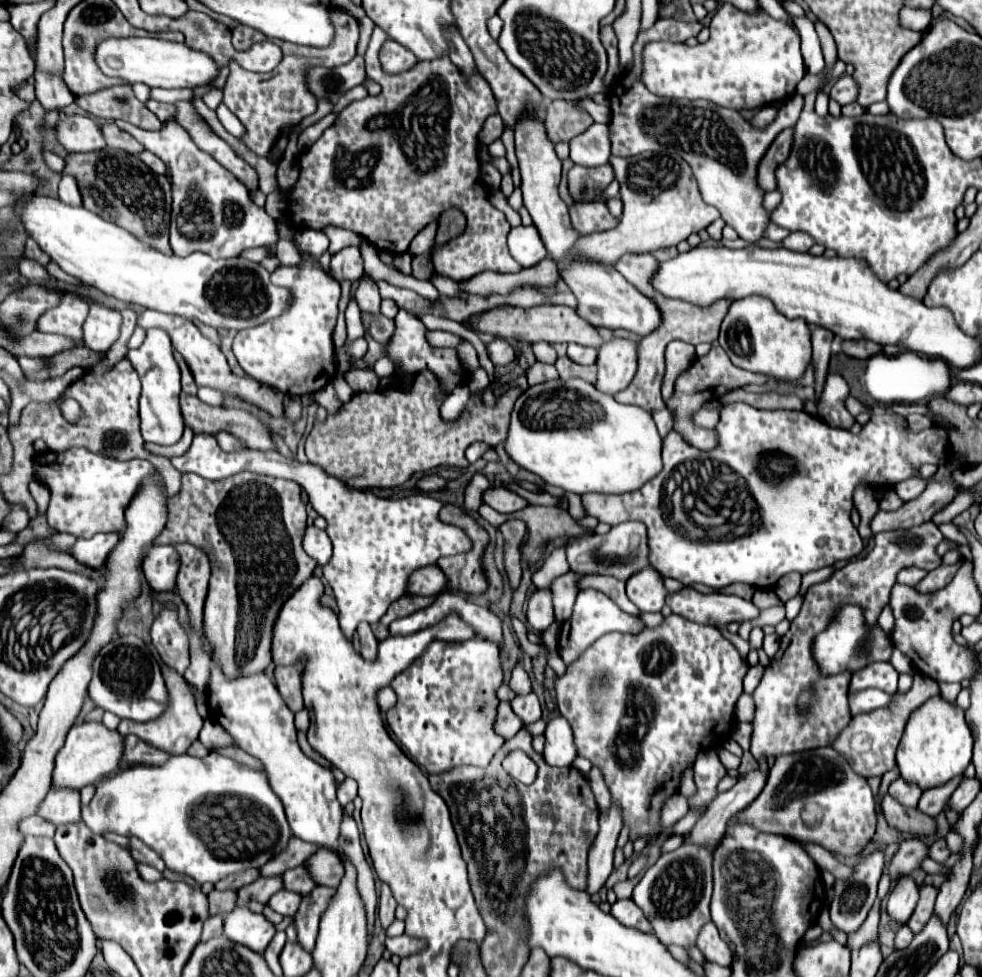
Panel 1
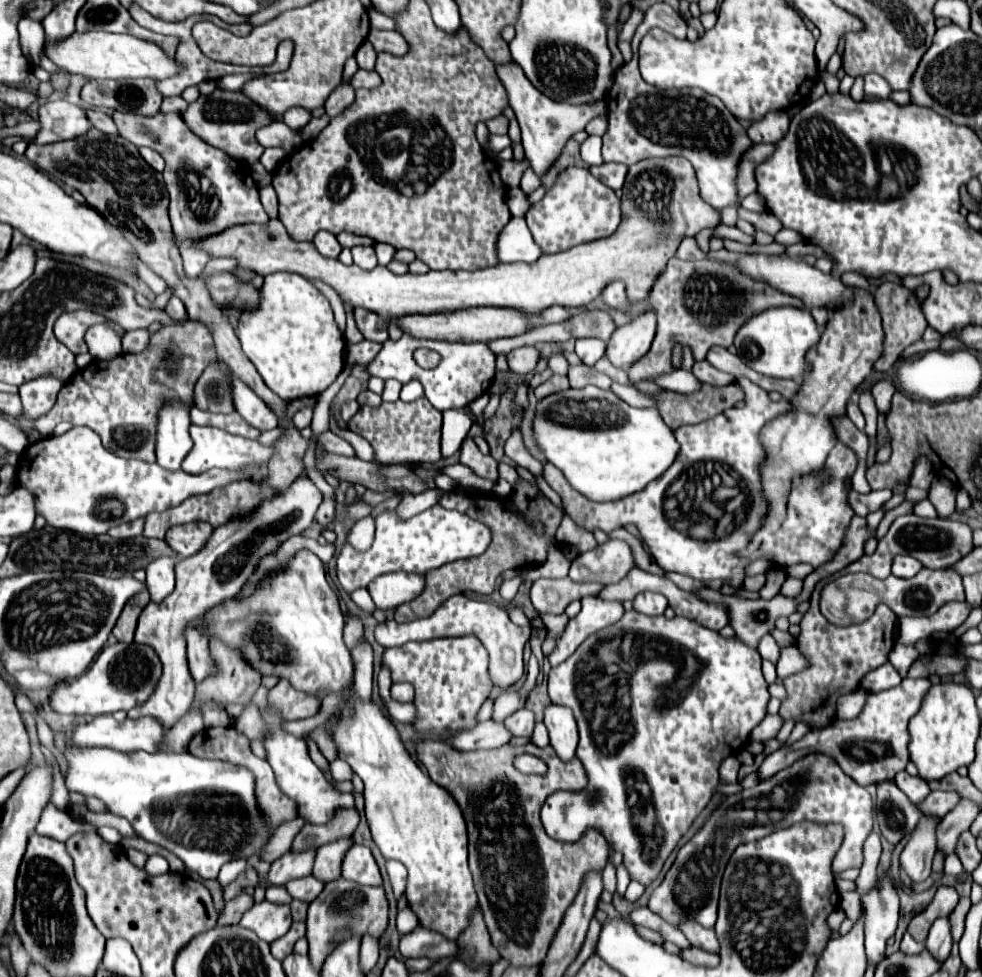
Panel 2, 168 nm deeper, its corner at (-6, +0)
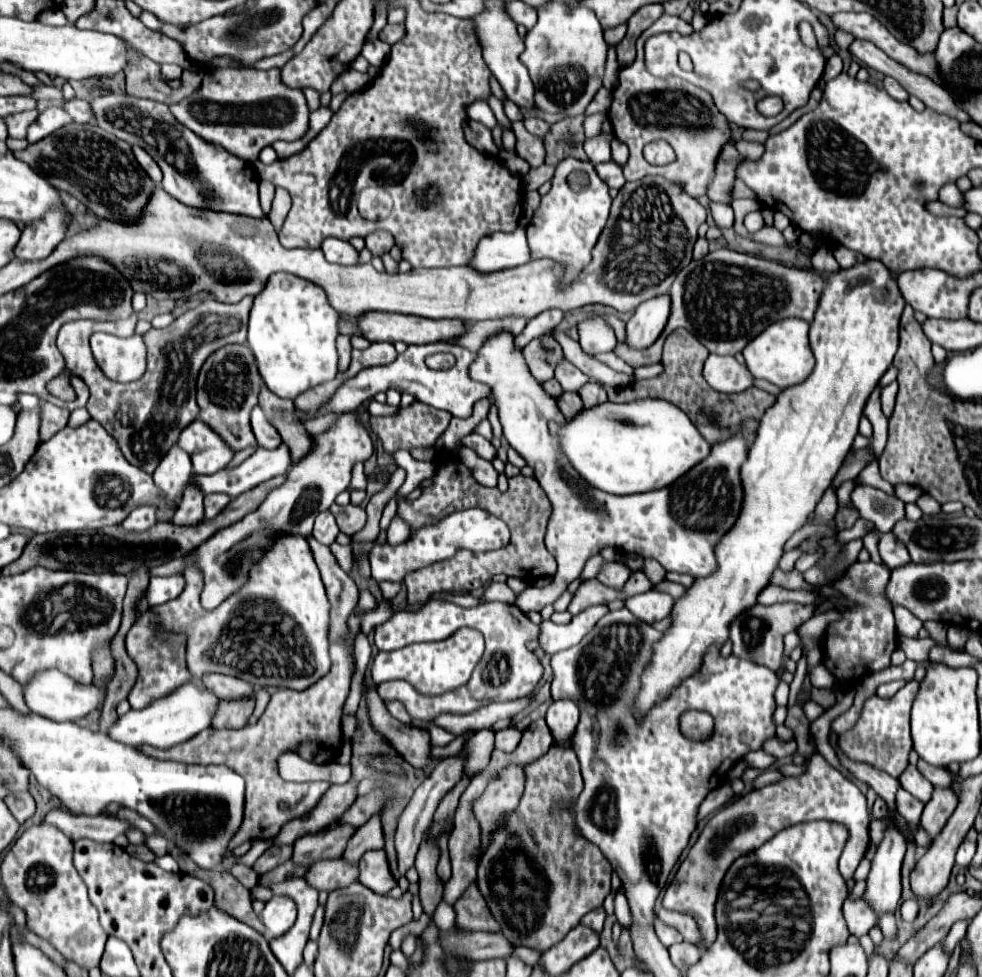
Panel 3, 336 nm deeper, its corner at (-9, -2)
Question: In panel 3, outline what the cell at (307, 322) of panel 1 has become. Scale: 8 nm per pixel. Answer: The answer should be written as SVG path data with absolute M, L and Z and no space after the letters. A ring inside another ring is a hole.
M274 273L266 287L254 297L248 321L248 347L252 349L260 375L266 387L282 399L296 399L300 393L332 381L338 373L338 351L336 351L336 337L338 337L338 311L332 309L328 297L320 287L314 283L300 279L290 273Z

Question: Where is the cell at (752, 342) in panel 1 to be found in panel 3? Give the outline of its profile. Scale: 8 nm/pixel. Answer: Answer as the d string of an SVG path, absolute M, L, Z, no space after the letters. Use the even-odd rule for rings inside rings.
M780 319L772 325L768 325L760 335L756 335L746 347L744 347L744 359L752 375L758 379L766 379L780 389L792 387L794 383L804 381L808 371L812 371L812 351L808 343L808 331L810 325L804 319Z

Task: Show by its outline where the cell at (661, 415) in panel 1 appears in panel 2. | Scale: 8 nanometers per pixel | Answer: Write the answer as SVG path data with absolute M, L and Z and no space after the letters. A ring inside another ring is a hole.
M613 383L613 385L611 385L611 391L613 391L619 399L623 399L625 403L629 403L629 405L633 405L633 407L647 407L647 405L655 407L655 401L653 401L647 393L641 393L639 389L635 389L633 385Z

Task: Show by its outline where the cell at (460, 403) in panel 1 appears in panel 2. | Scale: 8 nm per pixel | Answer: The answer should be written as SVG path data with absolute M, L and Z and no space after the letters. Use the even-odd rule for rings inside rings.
M465 409L443 413L443 437L441 437L441 455L443 455L443 459L449 459L459 451L459 447L461 447L463 439L467 437L471 425L473 423L471 423Z

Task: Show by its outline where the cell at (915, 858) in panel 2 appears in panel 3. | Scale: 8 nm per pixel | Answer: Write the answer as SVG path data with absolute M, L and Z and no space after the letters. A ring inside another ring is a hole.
M952 789L948 791L936 791L932 793L932 799L926 803L920 825L922 829L936 839L936 835L940 835L940 831L944 829L944 823L948 821L948 817L954 813L958 805L958 797L952 793Z

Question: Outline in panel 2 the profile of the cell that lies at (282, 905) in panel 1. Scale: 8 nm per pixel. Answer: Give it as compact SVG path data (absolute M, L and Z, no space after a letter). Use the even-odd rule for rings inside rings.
M313 875L309 877L301 877L301 879L293 879L287 885L287 891L291 893L293 899L303 899L303 901L313 901L325 887L323 881L317 881Z

